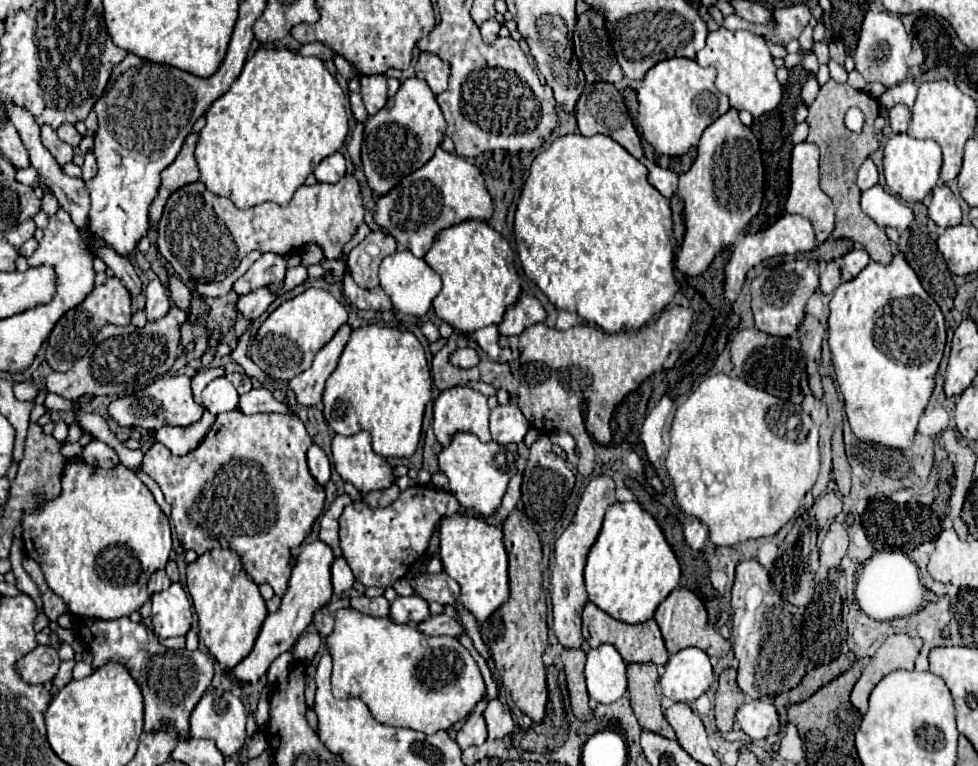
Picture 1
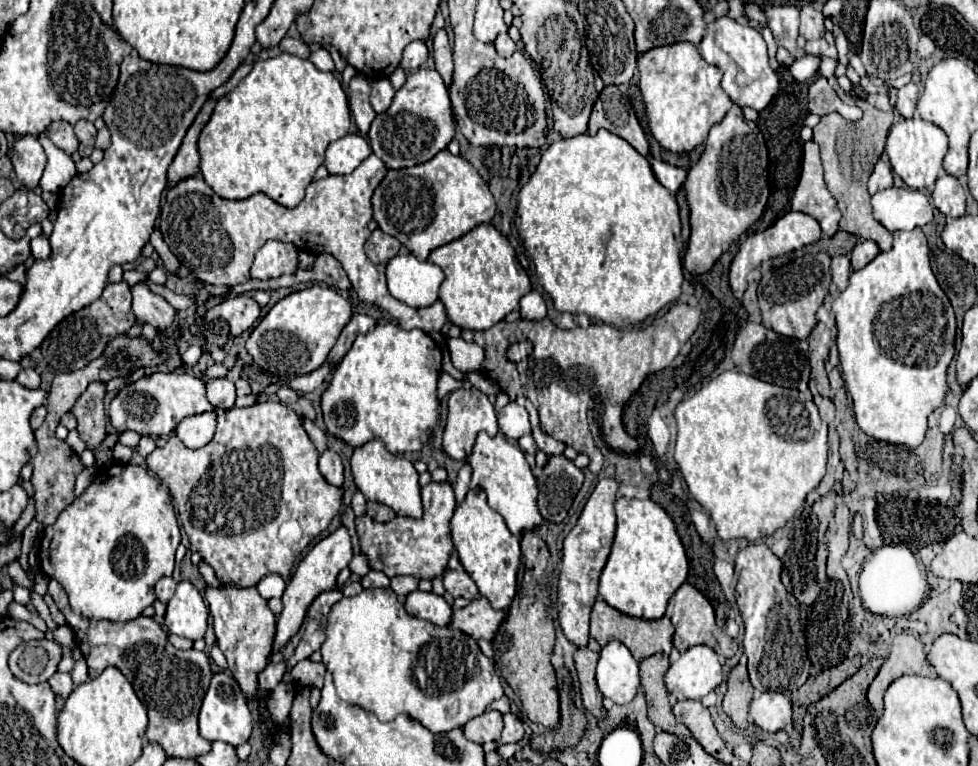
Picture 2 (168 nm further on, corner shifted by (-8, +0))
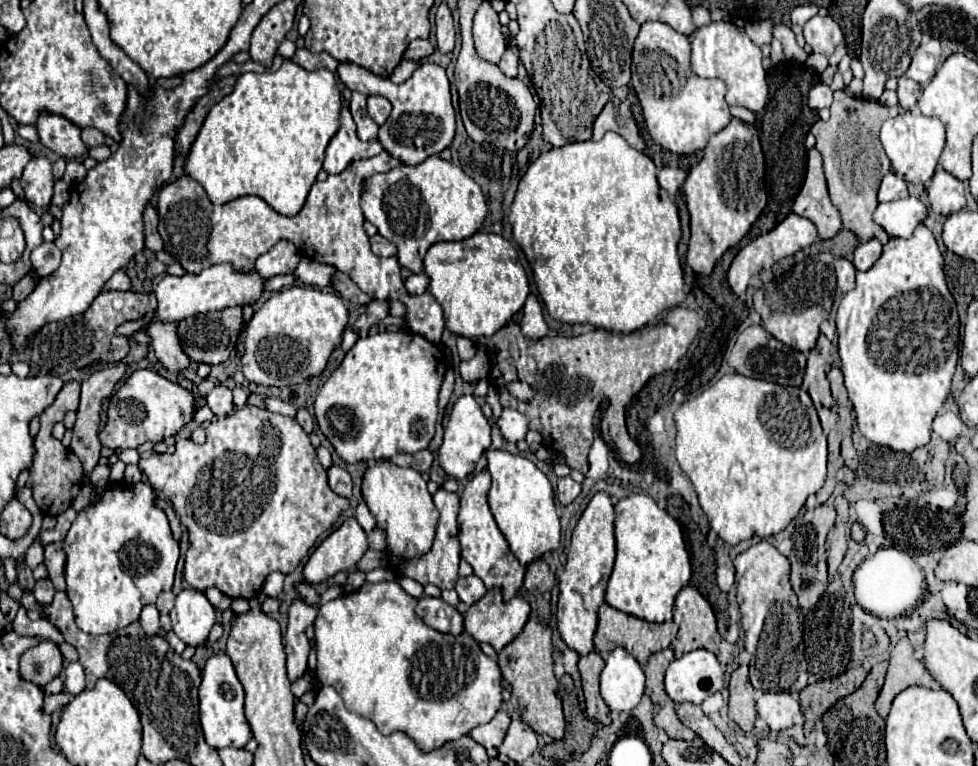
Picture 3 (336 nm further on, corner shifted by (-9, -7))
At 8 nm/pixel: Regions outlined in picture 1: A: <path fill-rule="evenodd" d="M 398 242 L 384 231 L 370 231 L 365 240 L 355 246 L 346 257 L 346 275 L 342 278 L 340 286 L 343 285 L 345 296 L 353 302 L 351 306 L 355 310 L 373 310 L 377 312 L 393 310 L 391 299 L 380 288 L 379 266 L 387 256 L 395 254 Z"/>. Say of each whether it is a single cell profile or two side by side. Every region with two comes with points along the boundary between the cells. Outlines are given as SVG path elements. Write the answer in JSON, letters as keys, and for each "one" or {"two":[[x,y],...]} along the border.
{"A":{"two":[[346,273],[363,289],[379,287]]}}

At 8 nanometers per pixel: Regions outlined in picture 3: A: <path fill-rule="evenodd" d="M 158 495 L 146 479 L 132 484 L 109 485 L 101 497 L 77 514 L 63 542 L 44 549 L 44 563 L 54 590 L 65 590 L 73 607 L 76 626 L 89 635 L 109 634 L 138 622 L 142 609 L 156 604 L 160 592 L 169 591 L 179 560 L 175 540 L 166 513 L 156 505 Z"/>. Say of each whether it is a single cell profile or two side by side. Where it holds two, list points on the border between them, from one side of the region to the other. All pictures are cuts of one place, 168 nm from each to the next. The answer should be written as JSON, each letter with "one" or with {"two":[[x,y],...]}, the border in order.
{"A":{"two":[[63,542],[63,579],[65,589]]}}

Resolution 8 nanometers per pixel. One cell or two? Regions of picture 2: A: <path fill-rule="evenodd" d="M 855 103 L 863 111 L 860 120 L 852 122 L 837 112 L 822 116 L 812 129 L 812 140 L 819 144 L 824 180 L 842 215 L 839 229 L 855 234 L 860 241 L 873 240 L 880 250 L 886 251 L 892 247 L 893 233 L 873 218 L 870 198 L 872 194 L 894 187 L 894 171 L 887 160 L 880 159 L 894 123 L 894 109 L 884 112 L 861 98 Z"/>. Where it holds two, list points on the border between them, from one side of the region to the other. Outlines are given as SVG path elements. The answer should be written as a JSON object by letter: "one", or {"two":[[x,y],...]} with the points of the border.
{"A":{"two":[[879,158],[867,180],[867,190],[871,195]]}}

